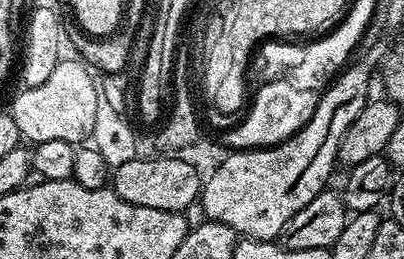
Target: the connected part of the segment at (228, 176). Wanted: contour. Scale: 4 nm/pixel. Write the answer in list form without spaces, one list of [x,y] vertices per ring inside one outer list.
[[[374,44],[363,60],[355,59],[322,95],[316,114],[295,136],[283,144],[270,148],[249,148],[247,152],[231,151],[230,157],[220,165],[220,170],[205,180],[200,193],[202,216],[208,220],[232,226],[239,237],[251,240],[277,241],[292,214],[300,214],[326,184],[338,164],[338,147],[344,130],[356,122],[356,114],[364,110],[370,92],[370,75],[375,75],[380,61],[388,51],[387,45]]]

